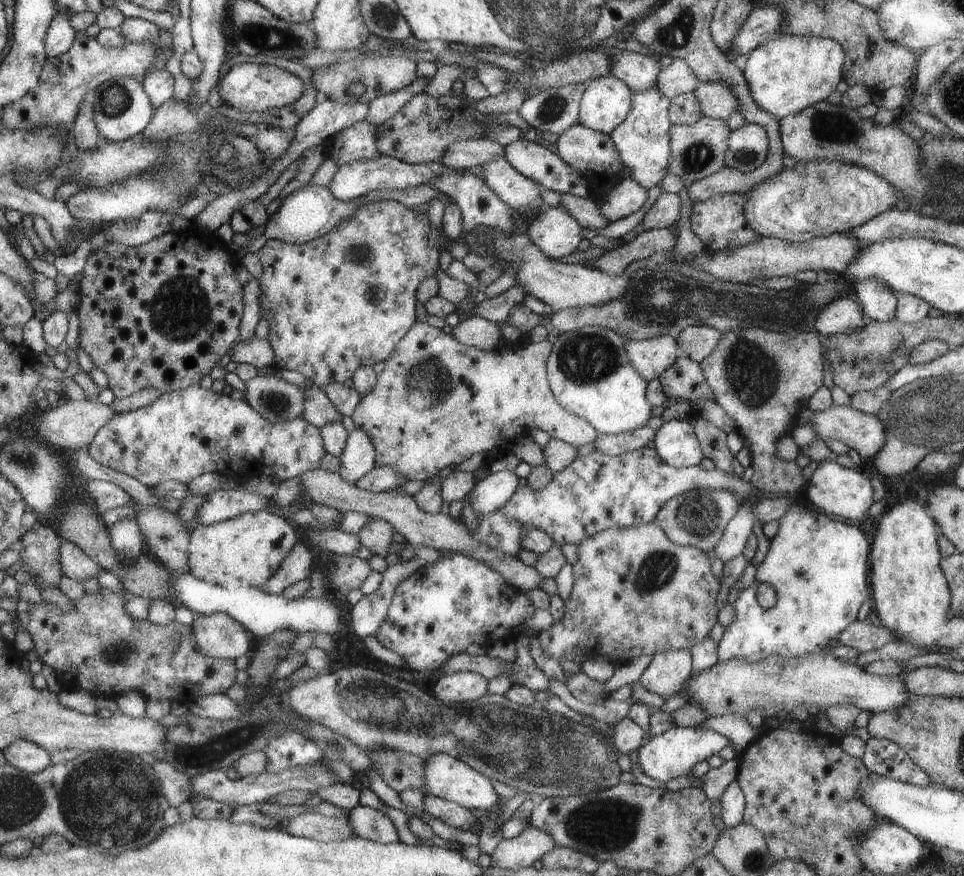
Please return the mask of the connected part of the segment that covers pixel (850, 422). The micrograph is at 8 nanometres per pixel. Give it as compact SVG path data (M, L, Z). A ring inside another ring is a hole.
M832 404L823 411L811 411L807 406L803 406L800 414L797 414L797 422L795 422L794 426L803 424L809 424L815 431L818 439L821 439L823 442L839 440L845 443L849 448L853 448L862 460L874 456L885 444L883 422L875 415L859 412L849 406Z

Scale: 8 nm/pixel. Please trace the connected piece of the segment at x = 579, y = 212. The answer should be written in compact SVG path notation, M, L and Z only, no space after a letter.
M560 194L559 207L566 208L583 228L603 228L609 222L599 212L598 206L587 197L576 197L572 194Z

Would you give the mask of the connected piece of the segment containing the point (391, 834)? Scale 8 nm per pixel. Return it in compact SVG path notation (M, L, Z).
M359 804L351 810L349 817L359 837L380 843L401 841L395 822L383 811Z

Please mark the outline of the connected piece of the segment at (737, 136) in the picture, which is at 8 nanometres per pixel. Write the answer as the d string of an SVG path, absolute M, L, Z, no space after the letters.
M744 123L731 131L726 145L723 166L742 173L757 169L769 152L766 129L755 123Z

